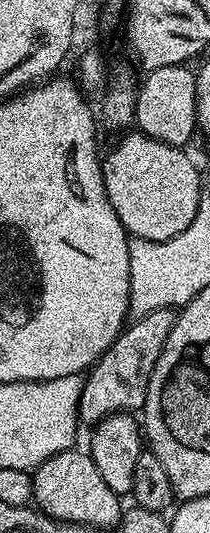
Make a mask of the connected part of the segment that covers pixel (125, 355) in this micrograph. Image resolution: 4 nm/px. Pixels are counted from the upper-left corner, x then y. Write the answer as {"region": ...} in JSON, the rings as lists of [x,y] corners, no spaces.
{"region":[[[174,309],[149,312],[135,318],[132,326],[130,323],[120,333],[115,343],[86,371],[79,401],[80,423],[94,424],[111,414],[142,411],[151,373],[161,356],[165,340],[169,340],[169,332],[173,332],[176,317]]]}

